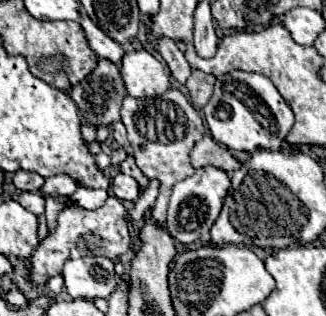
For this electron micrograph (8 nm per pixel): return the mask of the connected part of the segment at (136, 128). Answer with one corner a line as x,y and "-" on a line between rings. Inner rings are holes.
169,88
165,94
153,96
153,98
127,96
123,100
121,118
127,128
129,142
135,150
133,156
137,160
137,166
149,180
153,180
153,178
161,180
161,192
153,206
153,216
157,222
163,222
165,214
167,214
173,184
177,184
179,180
183,180
195,172
195,168
189,162
189,152
191,152
195,140
199,140
199,136
205,134
203,120
199,116
199,112
193,108
193,104
177,88

